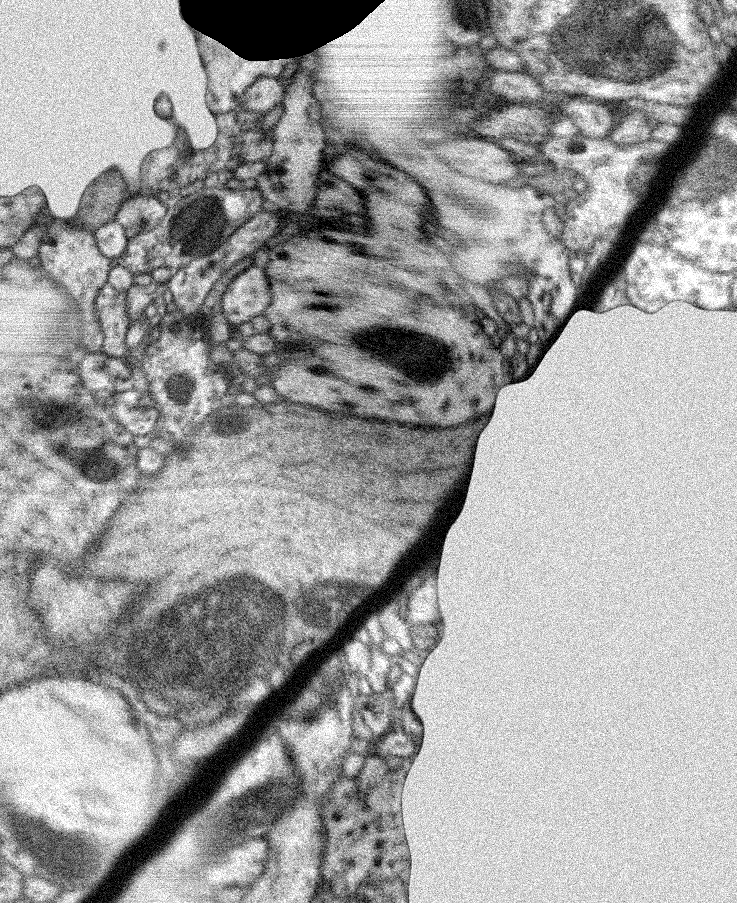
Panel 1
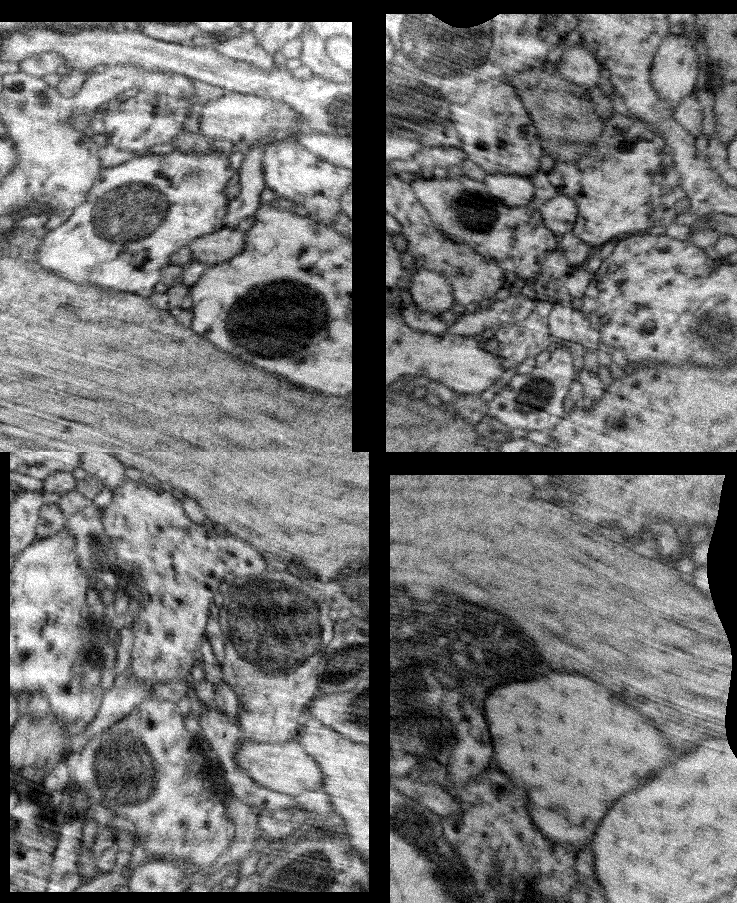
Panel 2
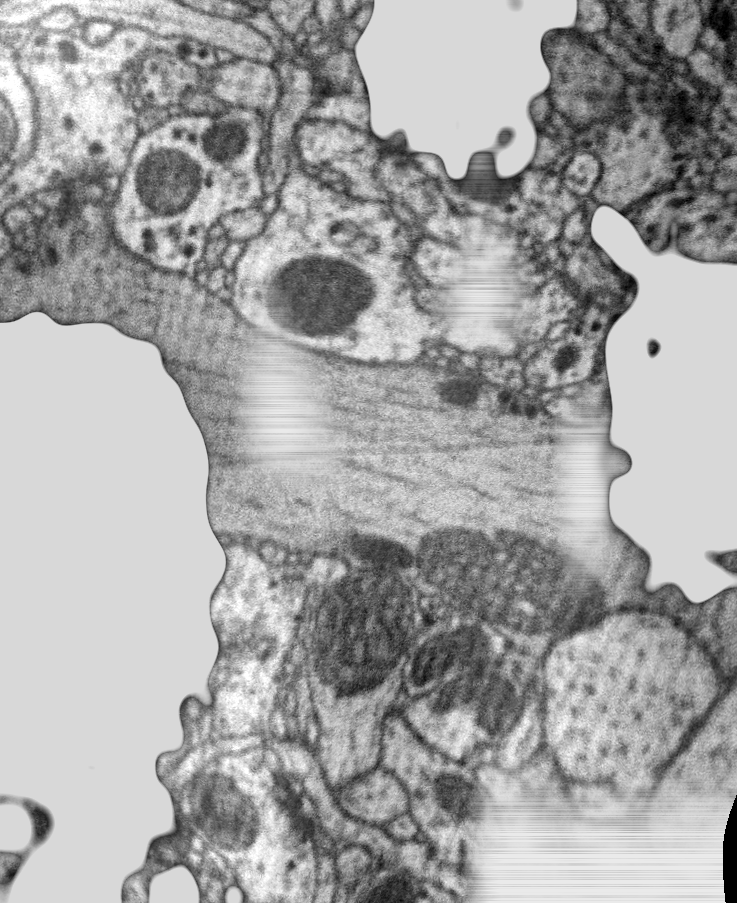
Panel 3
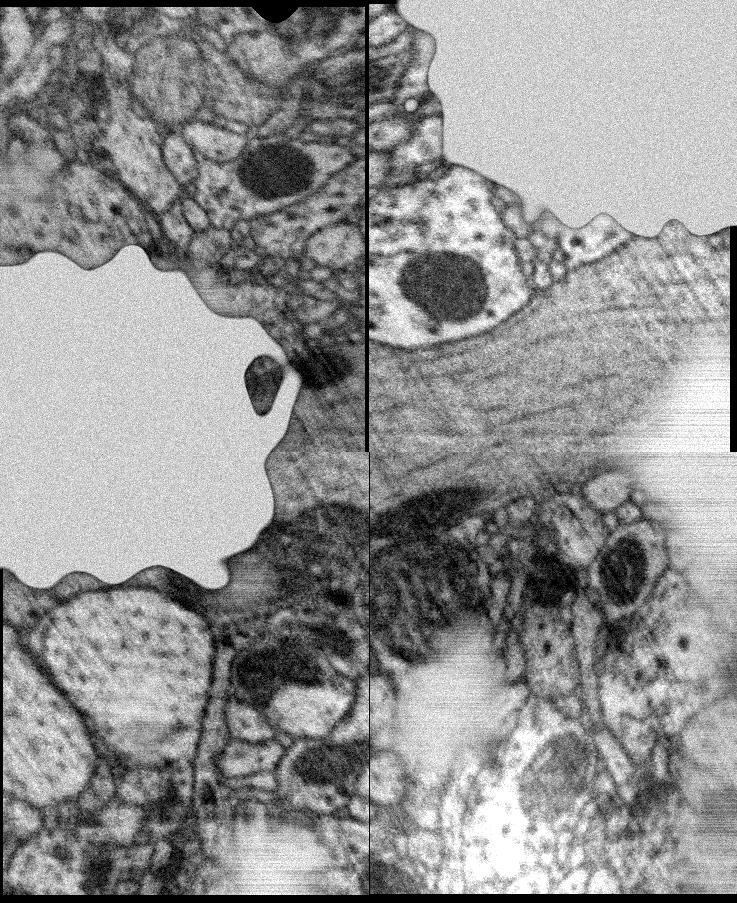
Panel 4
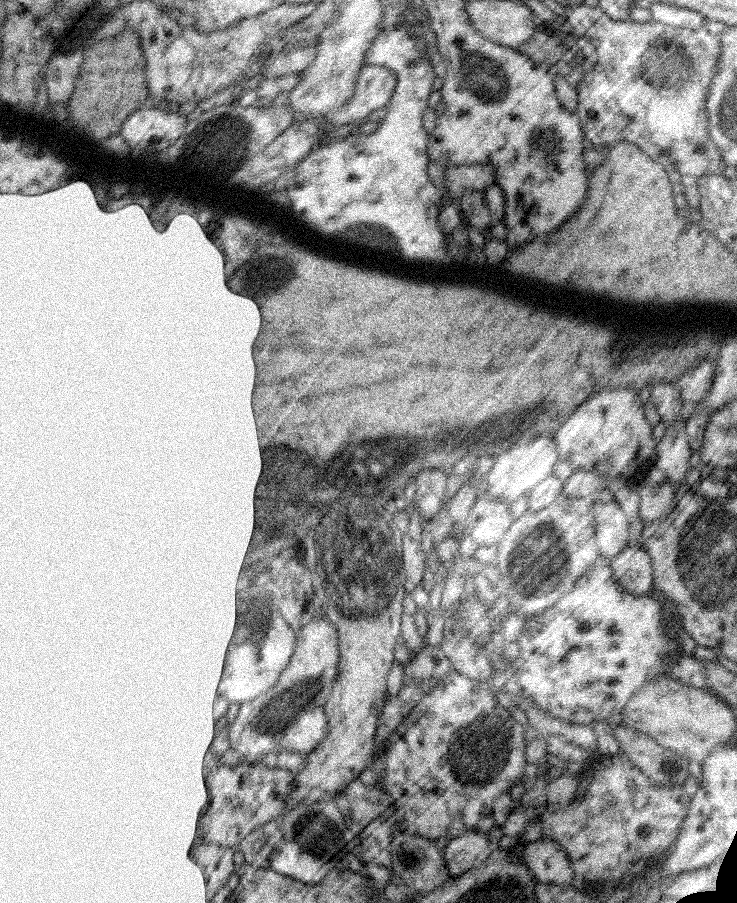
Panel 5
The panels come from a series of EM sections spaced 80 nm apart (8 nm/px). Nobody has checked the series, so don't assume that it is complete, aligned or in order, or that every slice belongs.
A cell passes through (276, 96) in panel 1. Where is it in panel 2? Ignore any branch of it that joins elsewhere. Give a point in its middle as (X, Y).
(341, 51)

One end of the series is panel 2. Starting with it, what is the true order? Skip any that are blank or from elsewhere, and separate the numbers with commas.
2, 3, 4, 5, 1

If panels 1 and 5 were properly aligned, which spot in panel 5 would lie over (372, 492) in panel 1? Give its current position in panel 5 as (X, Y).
(390, 325)

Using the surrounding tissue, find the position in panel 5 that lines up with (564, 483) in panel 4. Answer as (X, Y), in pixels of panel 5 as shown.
(480, 454)

